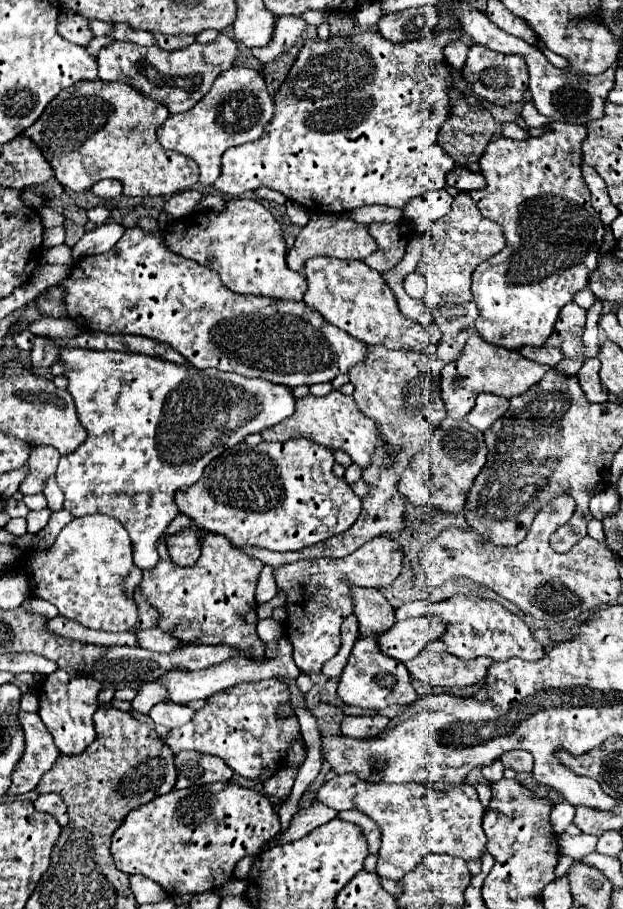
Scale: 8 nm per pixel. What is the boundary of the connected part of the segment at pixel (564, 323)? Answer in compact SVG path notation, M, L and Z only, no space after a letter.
M575 302L567 304L561 310L559 320L555 322L551 336L547 338L547 346L561 348L565 358L577 358L577 360L585 362L587 354L583 352L583 344L581 344L581 336L585 332L585 322L587 322L587 312L581 306L577 306Z

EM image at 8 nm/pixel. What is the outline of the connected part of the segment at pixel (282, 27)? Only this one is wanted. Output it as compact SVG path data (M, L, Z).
M279 16L275 22L271 42L263 48L255 48L253 56L263 64L275 60L297 42L297 38L305 32L305 28L307 28L307 22L301 16Z

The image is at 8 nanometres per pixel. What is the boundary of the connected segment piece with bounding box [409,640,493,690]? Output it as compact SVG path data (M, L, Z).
M431 640L419 652L419 656L409 662L409 672L423 684L453 690L483 682L489 664L493 664L493 660L489 658L475 660L455 658L447 654L445 646L439 640Z

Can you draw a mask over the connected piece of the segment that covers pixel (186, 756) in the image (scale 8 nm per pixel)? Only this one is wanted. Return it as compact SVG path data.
M183 750L175 758L177 784L175 788L189 788L191 784L213 784L233 776L231 768L217 756L207 756L193 750Z

